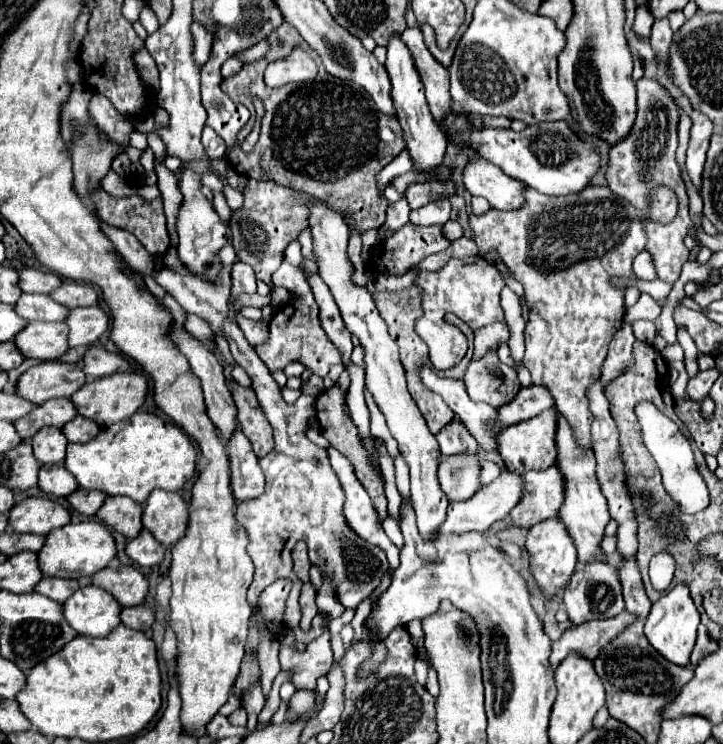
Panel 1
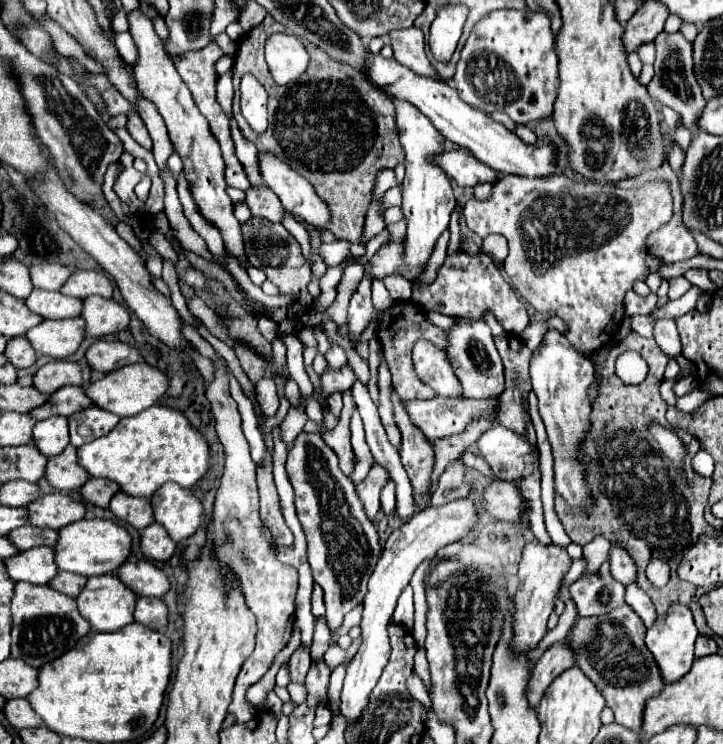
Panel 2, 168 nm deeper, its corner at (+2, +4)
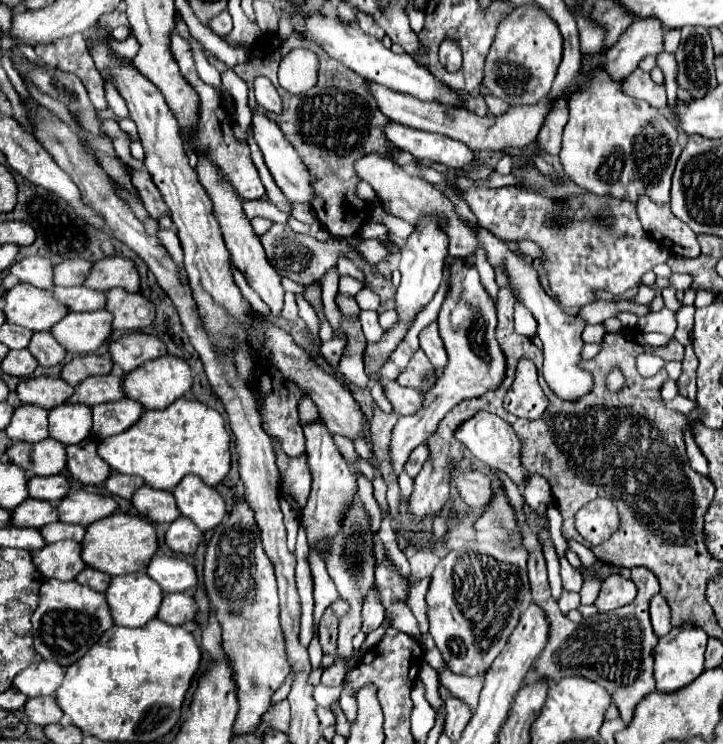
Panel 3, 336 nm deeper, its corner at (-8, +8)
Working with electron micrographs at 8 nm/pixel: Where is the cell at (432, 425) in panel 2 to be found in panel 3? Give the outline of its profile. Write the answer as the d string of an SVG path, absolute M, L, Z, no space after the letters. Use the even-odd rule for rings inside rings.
M396 381L386 385L386 397L398 415L414 415L422 407L422 395L412 387L400 387Z

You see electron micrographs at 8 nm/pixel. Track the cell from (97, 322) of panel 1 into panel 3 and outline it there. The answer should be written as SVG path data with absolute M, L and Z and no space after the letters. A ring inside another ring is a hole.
M114 287L106 295L106 311L112 313L114 331L138 331L154 321L154 303L140 293L128 293Z

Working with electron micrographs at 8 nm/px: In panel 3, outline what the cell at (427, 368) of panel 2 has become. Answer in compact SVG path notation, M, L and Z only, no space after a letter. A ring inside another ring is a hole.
M430 323L422 333L420 333L420 347L434 365L434 369L444 369L448 363L448 355L444 349L444 343L438 333L438 325Z

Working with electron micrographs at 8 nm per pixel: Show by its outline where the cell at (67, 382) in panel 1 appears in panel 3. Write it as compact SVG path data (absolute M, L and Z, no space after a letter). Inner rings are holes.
M80 355L74 357L72 361L68 361L62 367L60 377L70 383L72 387L76 387L82 379L90 377L90 375L108 375L112 369L112 359L108 355L100 357L100 355Z

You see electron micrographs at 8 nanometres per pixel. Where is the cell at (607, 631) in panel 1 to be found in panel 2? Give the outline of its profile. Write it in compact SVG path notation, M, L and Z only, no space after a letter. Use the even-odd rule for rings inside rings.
M558 641L532 667L526 693L530 707L538 707L546 687L568 667L572 667L572 651L564 647L564 641Z

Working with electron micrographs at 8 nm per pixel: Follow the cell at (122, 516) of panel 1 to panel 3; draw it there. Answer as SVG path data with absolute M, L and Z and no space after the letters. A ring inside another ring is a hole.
M144 485L132 495L132 505L152 523L172 523L176 517L180 517L170 491L158 491Z

